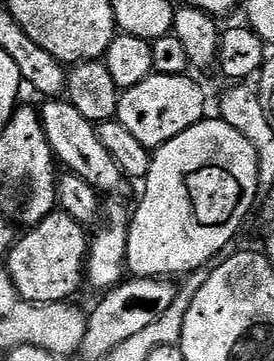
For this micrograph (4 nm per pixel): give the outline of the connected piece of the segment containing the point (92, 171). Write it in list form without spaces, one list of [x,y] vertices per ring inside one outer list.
[[[49,100],[44,105],[39,110],[41,127],[47,136],[47,144],[51,144],[54,159],[68,173],[87,180],[87,184],[94,186],[102,195],[119,193],[127,185],[127,179],[119,164],[115,164],[111,152],[103,148],[97,135],[97,126],[88,122],[68,100]]]

